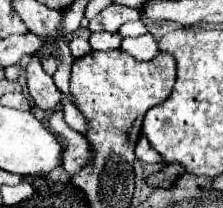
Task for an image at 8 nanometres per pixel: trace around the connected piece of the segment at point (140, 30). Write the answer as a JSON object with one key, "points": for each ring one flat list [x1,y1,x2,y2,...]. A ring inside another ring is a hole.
{"points":[[126,21,120,29,118,29,118,33,122,35,122,37,140,37,140,35,144,35,148,29,146,29,146,25,142,23,142,21]]}

